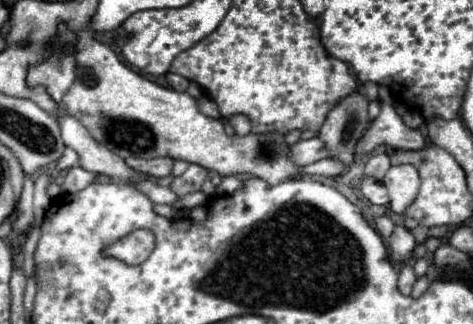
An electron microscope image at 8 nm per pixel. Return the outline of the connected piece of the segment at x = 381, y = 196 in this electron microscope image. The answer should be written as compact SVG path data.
M364 177L360 183L360 193L372 203L372 205L388 205L388 193L386 187L378 181L374 181L372 177Z

